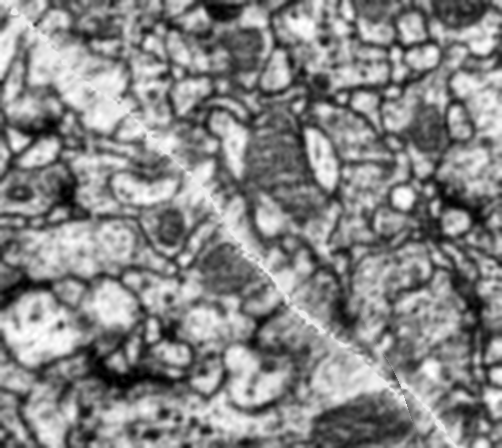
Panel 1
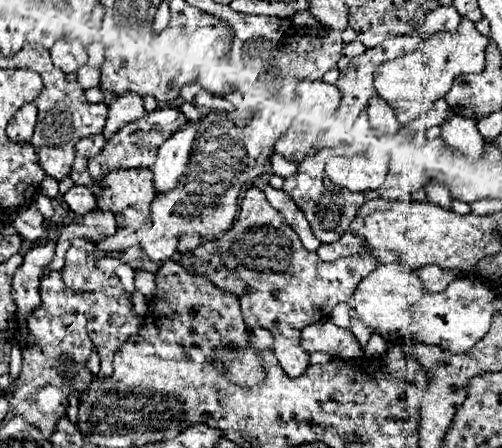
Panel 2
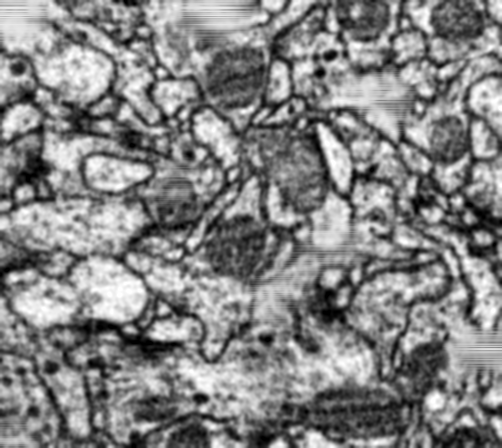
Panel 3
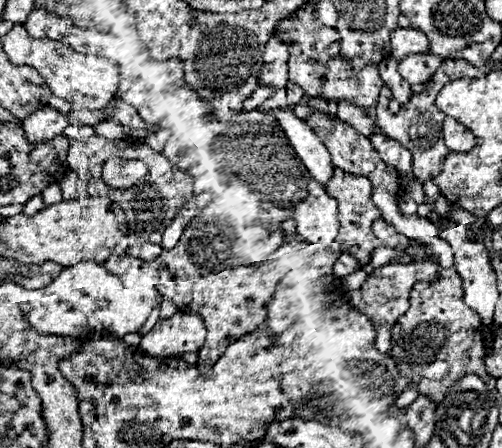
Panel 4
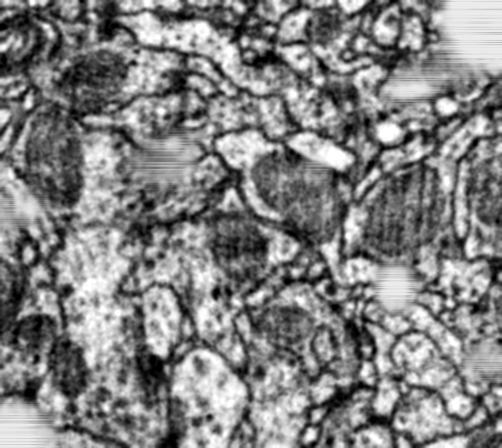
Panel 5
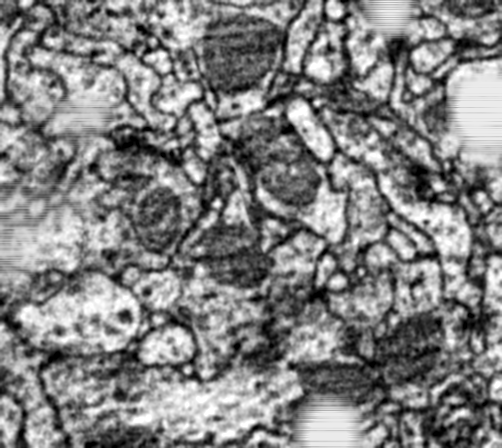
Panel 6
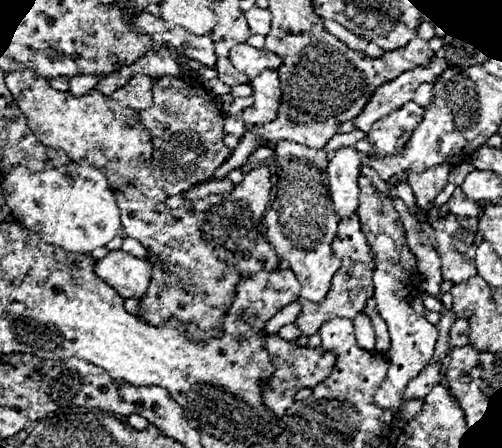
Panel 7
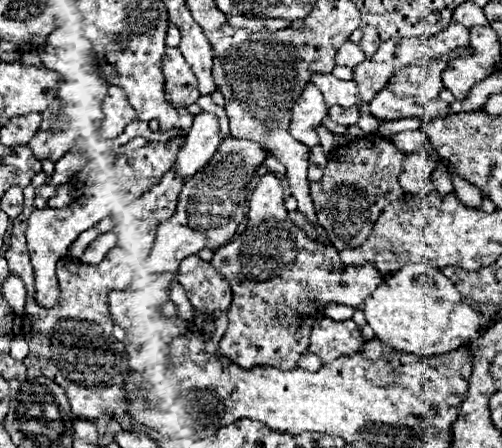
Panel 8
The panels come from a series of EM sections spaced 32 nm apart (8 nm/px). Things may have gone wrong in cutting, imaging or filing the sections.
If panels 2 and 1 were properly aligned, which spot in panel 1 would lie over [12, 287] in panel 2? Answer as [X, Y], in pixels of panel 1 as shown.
[480, 276]

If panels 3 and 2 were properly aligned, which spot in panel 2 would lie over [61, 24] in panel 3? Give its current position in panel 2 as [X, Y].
[424, 39]

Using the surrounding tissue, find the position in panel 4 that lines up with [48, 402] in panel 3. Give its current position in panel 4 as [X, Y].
[42, 415]

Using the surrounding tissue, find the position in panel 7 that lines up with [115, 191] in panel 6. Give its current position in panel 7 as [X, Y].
[155, 111]

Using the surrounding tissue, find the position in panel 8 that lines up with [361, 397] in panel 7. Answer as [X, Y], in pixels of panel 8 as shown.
[65, 308]

